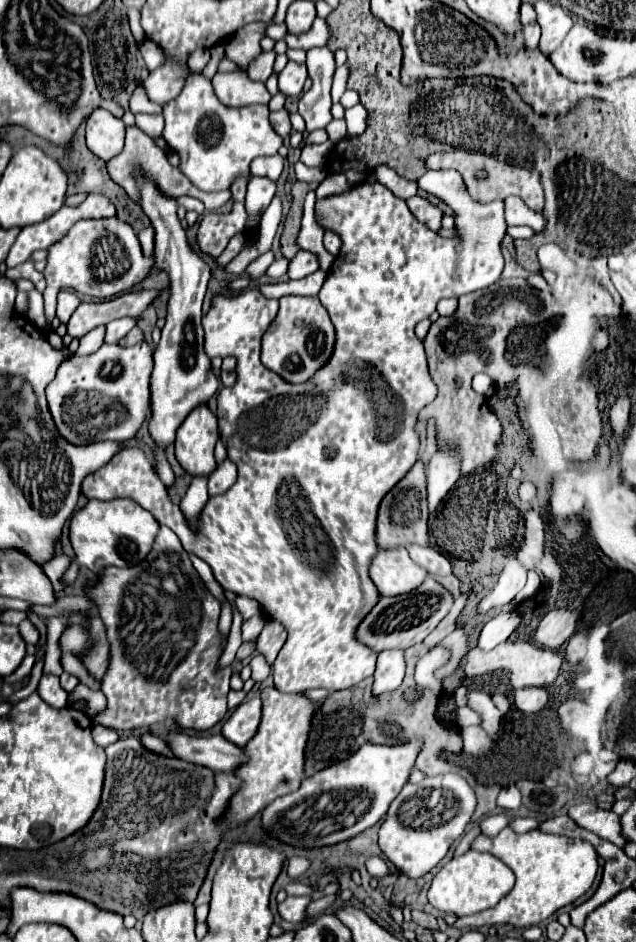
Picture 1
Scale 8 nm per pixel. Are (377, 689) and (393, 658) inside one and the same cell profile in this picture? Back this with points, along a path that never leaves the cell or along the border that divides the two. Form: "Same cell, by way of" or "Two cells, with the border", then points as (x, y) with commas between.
Same cell, by way of (388, 678)

